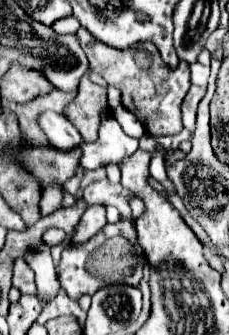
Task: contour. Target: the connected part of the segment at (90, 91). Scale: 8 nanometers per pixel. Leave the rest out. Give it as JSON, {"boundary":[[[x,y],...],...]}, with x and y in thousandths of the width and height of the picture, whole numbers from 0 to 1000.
{"boundary":[[[384,224],[349,236],[341,290],[288,319],[288,349],[341,379],[358,415],[410,421],[428,403],[428,343],[445,343],[445,319],[463,319],[463,266],[410,254]]]}

